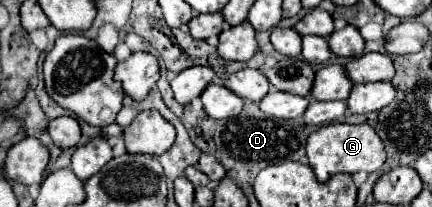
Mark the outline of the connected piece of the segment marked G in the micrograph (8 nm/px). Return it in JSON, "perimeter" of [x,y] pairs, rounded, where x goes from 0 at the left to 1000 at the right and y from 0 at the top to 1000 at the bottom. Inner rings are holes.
{"perimeter":[[[769,589],[722,638],[708,686],[708,754],[718,773],[718,812],[727,821],[741,879],[755,879],[764,850],[782,831],[801,831],[801,841],[819,841],[833,821],[870,831],[894,773],[884,676],[852,599],[819,609],[819,599],[792,599],[792,589]]]}

